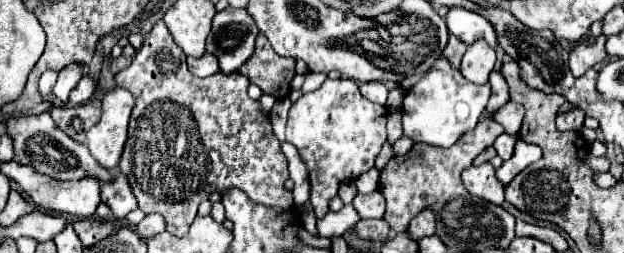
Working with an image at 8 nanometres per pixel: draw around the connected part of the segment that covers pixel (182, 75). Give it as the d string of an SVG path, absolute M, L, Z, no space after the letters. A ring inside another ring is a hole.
M159 20L147 34L147 40L133 58L131 66L117 72L115 84L135 96L135 108L129 120L129 138L125 142L119 170L137 196L139 208L145 214L159 212L167 222L167 232L185 236L199 204L209 200L213 192L225 192L229 188L239 188L253 202L265 206L283 210L295 208L293 194L283 188L289 178L287 158L281 150L281 142L271 130L271 122L261 116L259 102L253 102L247 96L247 88L251 84L249 78L239 72L217 72L207 78L193 76L187 68L187 56L175 44L163 20Z

